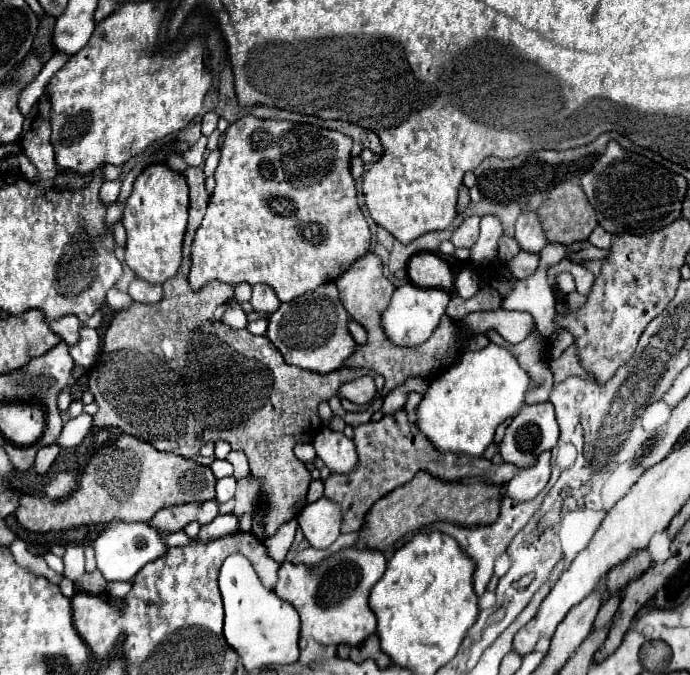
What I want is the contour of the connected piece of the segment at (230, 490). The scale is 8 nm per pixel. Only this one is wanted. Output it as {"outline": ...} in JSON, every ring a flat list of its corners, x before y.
{"outline":[[235,478,217,480,217,496,215,496,215,500,219,504,223,504,223,502,231,500,233,496,235,496]]}

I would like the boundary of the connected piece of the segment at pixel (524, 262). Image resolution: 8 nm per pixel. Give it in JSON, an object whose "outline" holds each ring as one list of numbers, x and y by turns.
{"outline":[[519,250,519,254,509,262,511,274,513,274,515,278,523,280,523,278,531,276,531,274,537,270,539,260,541,260,541,254,539,254,539,256,533,256,533,252,521,252,521,250]]}

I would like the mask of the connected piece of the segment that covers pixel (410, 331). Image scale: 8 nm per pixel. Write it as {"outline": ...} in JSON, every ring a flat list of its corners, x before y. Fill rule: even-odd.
{"outline":[[411,282,399,286,393,294,389,308,383,314,385,334,389,336,391,342,399,346,411,346,411,344,425,342,431,336,431,332,437,328,441,316,445,314,447,302,449,302,449,294,443,288,421,288]]}

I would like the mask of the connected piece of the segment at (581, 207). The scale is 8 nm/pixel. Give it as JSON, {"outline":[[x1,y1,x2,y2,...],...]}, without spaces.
{"outline":[[561,182,559,186,555,186,549,194,549,200,545,200,539,208,539,216,547,234,549,242,561,242,565,246,571,246,573,242,585,242,589,238,589,234,593,232,593,228,597,226,597,216,585,196,585,192,581,190,581,186,577,182]]}

